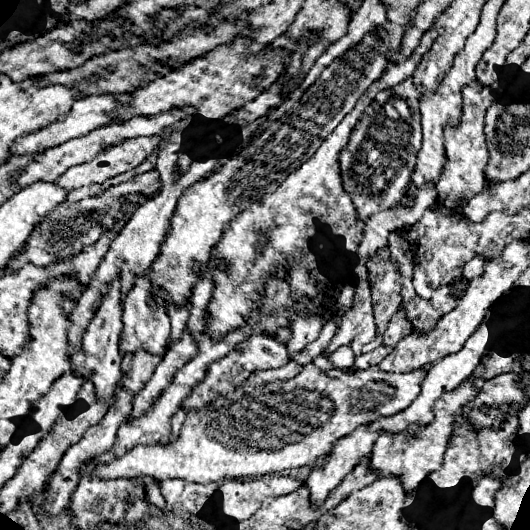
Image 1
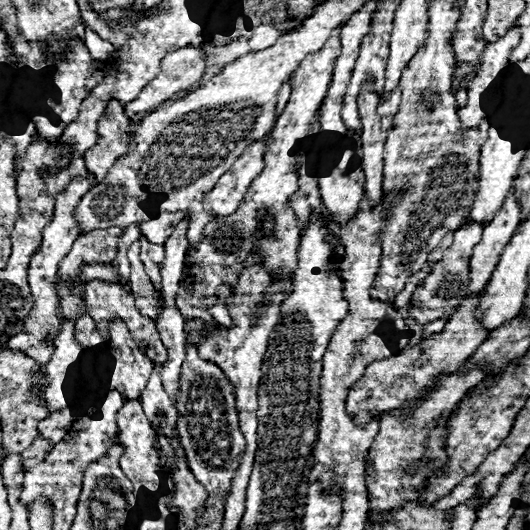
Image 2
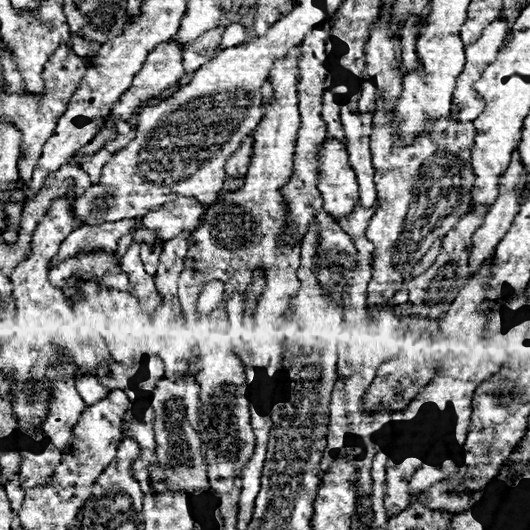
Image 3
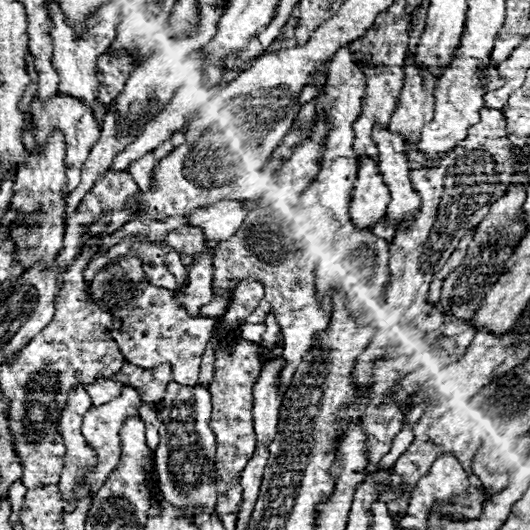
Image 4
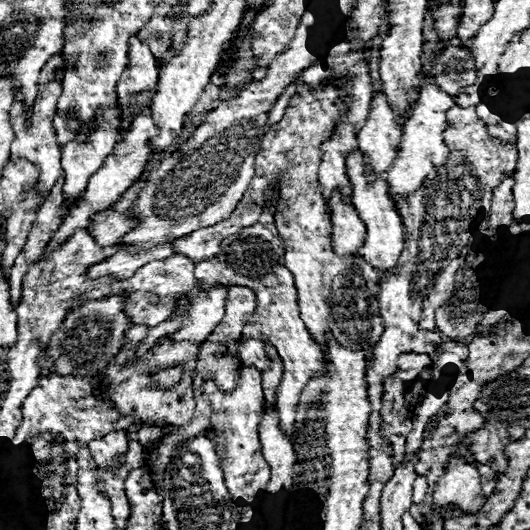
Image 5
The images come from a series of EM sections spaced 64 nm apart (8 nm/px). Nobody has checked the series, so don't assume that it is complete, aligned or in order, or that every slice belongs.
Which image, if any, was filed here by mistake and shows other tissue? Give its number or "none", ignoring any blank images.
none

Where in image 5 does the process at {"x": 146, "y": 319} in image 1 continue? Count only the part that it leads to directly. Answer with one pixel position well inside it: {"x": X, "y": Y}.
{"x": 349, "y": 231}

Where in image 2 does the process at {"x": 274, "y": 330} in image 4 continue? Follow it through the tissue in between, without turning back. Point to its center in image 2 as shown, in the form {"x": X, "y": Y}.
{"x": 219, "y": 312}

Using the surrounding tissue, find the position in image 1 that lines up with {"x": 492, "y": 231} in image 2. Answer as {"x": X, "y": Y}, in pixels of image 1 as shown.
{"x": 41, "y": 176}

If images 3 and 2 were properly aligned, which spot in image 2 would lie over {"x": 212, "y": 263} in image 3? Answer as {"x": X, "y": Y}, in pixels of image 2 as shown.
{"x": 204, "y": 270}

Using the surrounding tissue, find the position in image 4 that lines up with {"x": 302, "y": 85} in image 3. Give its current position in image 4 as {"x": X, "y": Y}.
{"x": 335, "y": 93}

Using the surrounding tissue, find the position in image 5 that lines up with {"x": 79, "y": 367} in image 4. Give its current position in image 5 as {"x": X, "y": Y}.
{"x": 76, "y": 426}

